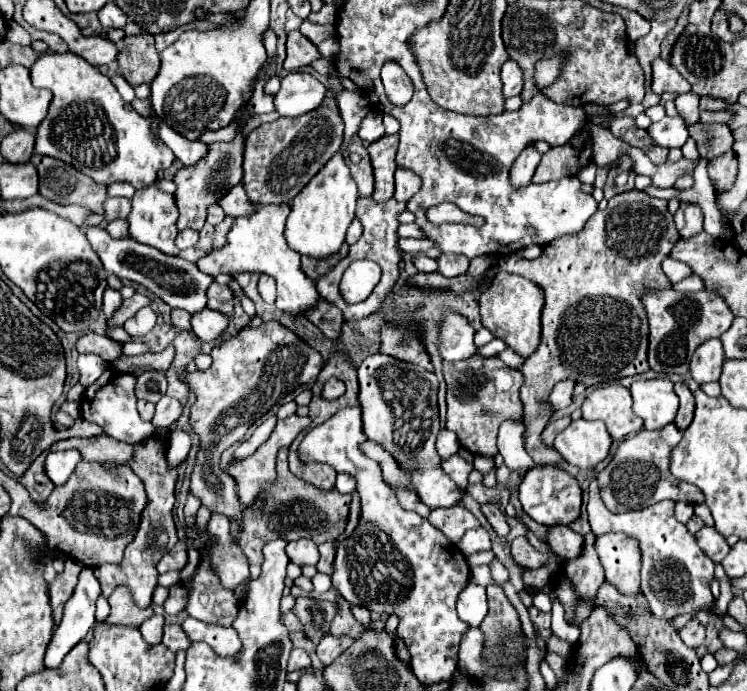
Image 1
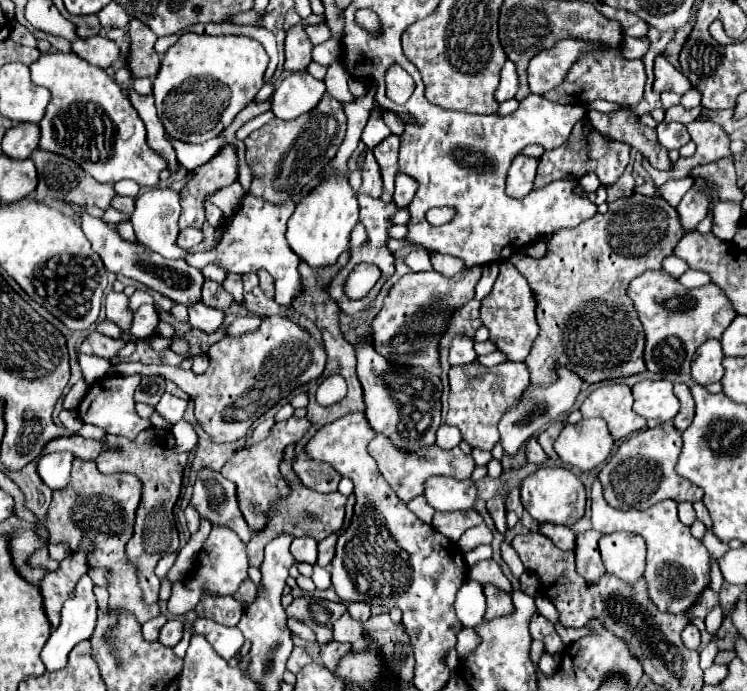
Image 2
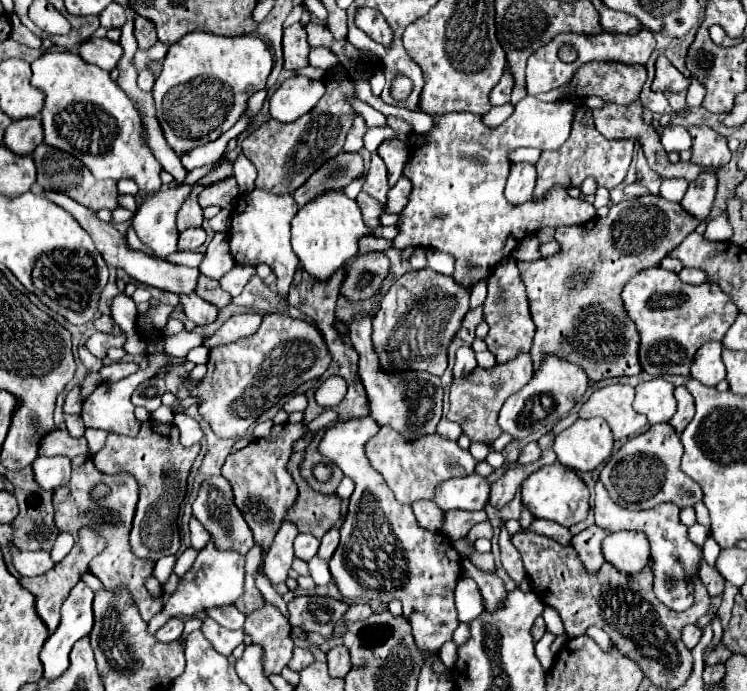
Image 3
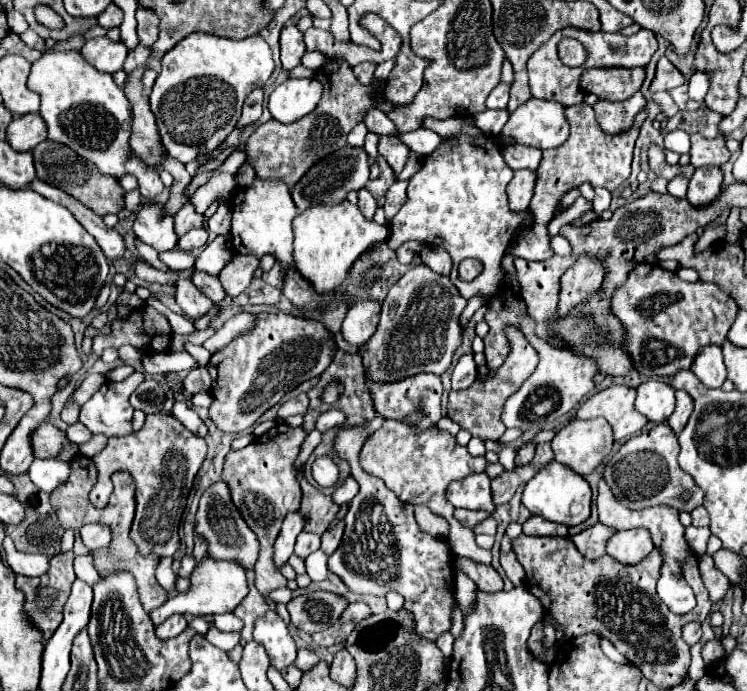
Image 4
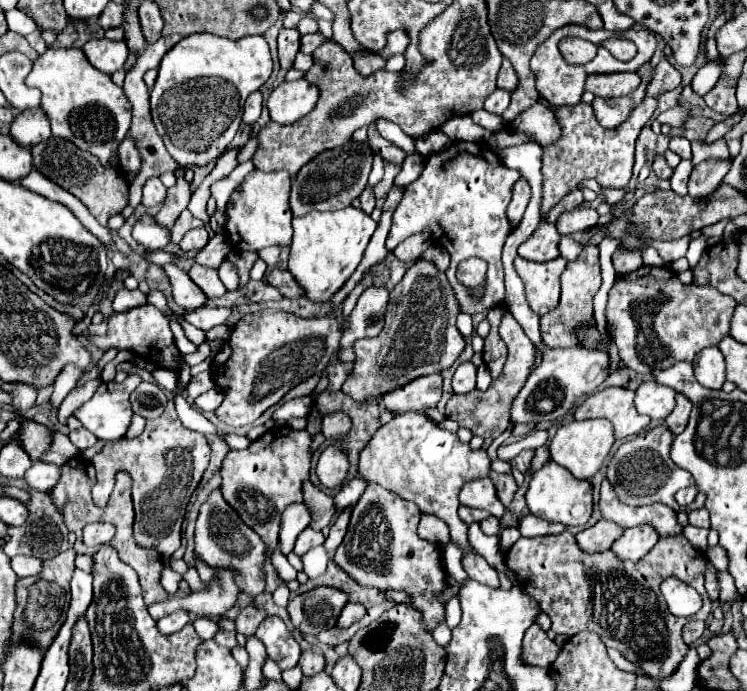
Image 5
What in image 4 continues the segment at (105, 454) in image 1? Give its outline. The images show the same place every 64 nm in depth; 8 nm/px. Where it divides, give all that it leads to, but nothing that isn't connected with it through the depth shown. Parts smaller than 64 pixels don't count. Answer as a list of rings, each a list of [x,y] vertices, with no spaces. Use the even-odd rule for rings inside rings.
[[[48,422],[40,424],[40,428],[36,428],[36,432],[32,432],[34,458],[54,458],[60,452],[64,442],[68,442],[64,432],[60,432],[58,428],[54,428]]]

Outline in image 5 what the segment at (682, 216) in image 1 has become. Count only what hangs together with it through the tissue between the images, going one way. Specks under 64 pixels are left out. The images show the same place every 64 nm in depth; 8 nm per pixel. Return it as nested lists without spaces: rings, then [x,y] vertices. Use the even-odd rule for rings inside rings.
[[[710,158],[710,160],[696,164],[690,174],[690,182],[688,182],[690,196],[704,198],[704,196],[712,194],[720,186],[720,182],[722,182],[724,174],[728,174],[728,170],[730,170],[730,160],[712,160]]]

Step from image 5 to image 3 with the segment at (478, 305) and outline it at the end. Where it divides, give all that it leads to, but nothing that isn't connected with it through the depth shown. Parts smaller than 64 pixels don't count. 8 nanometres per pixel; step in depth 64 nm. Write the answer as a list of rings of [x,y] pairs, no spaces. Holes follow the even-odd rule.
[[[526,96],[520,100],[514,108],[514,114],[498,128],[484,126],[482,118],[478,114],[446,114],[446,116],[434,116],[436,128],[430,130],[428,144],[420,150],[412,150],[408,164],[404,168],[404,176],[412,180],[412,196],[400,212],[400,220],[396,222],[398,236],[392,240],[392,246],[402,250],[406,246],[422,246],[422,248],[436,248],[442,252],[448,252],[454,256],[454,274],[452,278],[466,288],[472,288],[474,284],[486,280],[496,264],[510,256],[512,250],[520,244],[520,240],[544,226],[572,226],[572,224],[584,224],[596,216],[596,208],[586,202],[584,198],[572,198],[568,196],[566,188],[552,188],[546,200],[530,200],[520,206],[512,206],[504,198],[504,184],[508,180],[510,172],[510,160],[508,154],[520,146],[534,146],[534,148],[560,148],[568,136],[570,126],[574,118],[576,106],[568,100],[560,102],[542,102],[538,98]],[[472,262],[476,268],[466,268],[466,264]]]

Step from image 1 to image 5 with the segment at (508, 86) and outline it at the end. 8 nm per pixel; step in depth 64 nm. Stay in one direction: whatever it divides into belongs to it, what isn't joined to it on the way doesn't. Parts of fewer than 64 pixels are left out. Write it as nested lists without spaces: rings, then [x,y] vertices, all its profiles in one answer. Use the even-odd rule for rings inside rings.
[[[494,90],[486,102],[484,102],[484,110],[492,112],[492,114],[502,114],[510,104],[510,92],[504,92],[504,90]]]

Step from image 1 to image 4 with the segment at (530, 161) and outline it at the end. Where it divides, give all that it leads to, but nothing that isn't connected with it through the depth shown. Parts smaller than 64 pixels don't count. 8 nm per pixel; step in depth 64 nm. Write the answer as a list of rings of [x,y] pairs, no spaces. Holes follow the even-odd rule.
[[[516,170],[512,182],[508,184],[508,198],[512,212],[524,212],[530,206],[534,192],[536,174],[530,170]]]

